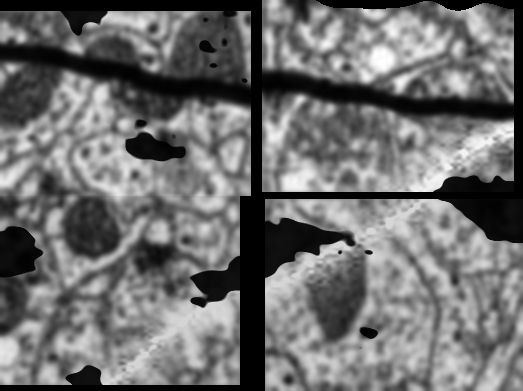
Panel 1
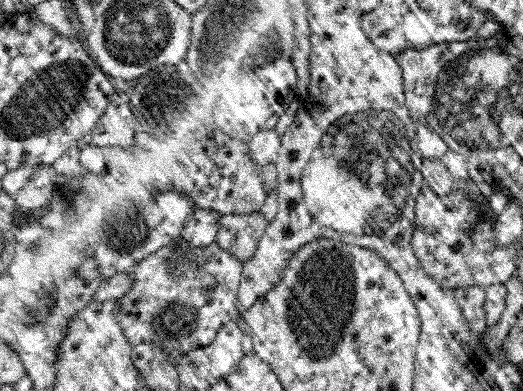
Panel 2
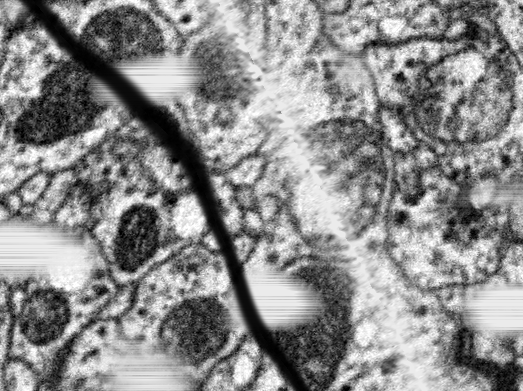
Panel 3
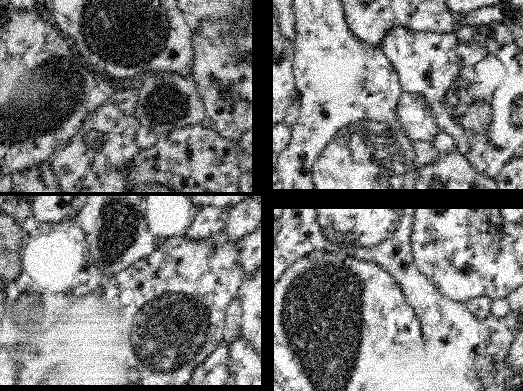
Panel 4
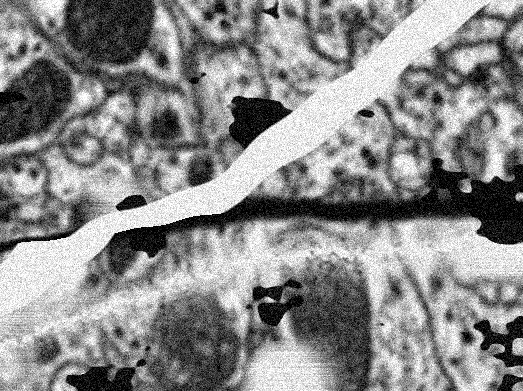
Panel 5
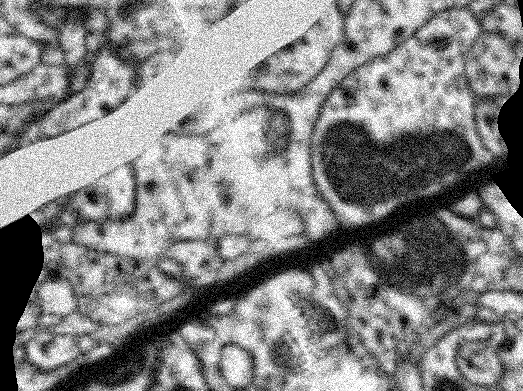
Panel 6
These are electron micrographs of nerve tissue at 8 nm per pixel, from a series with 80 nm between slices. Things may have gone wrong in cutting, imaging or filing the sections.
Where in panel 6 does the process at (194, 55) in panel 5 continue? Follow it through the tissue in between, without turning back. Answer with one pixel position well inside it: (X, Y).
(192, 263)

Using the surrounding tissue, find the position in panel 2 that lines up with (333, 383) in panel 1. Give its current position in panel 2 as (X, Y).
(316, 388)

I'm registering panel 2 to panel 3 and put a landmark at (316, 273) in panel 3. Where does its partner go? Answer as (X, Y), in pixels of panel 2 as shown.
(326, 251)

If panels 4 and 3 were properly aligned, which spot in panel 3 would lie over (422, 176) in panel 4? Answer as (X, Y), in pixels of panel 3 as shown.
(394, 184)

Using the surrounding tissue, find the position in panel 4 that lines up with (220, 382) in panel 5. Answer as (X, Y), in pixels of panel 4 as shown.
(194, 361)

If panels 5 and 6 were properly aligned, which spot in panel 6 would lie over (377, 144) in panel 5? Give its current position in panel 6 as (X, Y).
(182, 143)

